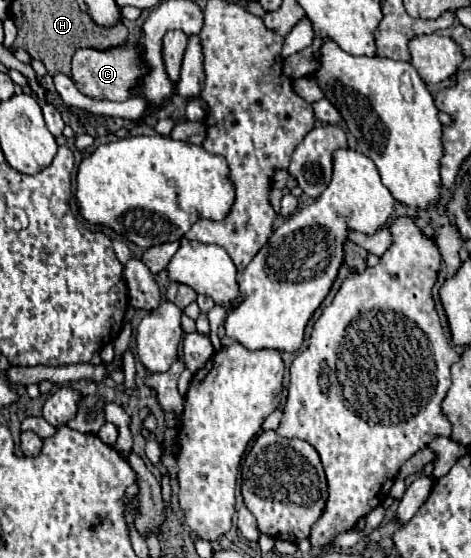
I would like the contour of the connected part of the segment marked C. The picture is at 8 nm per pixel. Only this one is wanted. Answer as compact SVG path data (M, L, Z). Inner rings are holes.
M120 44L106 50L96 48L78 48L72 56L72 80L74 86L88 98L94 100L114 100L124 102L140 92L142 78L148 76L150 68L142 60L142 44Z

